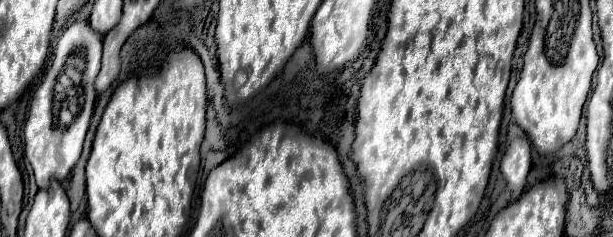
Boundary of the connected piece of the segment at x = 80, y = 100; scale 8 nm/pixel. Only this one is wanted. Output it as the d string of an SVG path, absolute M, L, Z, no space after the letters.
M73 22L57 40L51 68L45 68L39 88L33 92L29 118L25 122L25 160L33 168L37 188L49 184L51 178L65 180L77 164L83 140L91 122L95 104L95 76L101 62L103 36L91 30L89 22Z

